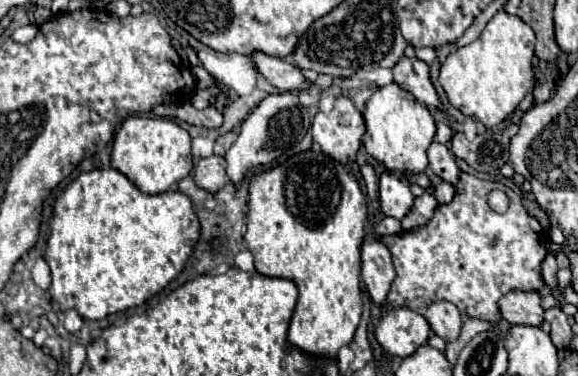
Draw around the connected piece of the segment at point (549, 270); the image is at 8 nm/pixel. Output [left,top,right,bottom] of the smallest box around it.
[542,254,558,290]

